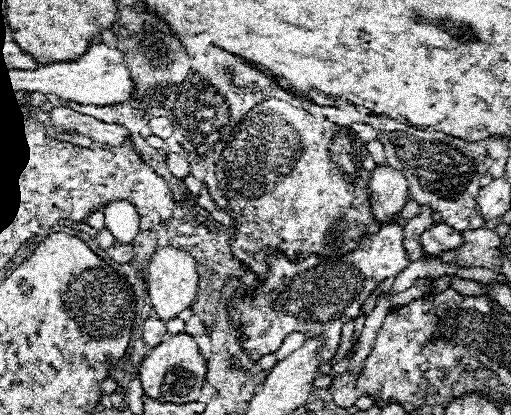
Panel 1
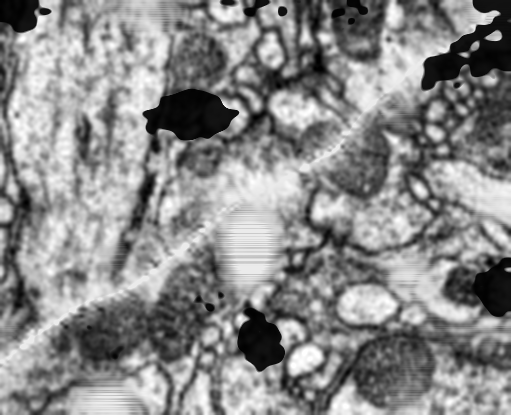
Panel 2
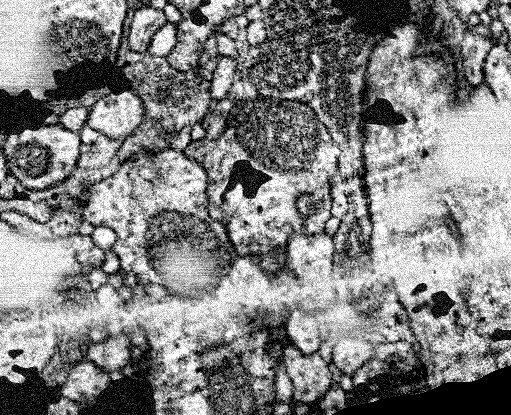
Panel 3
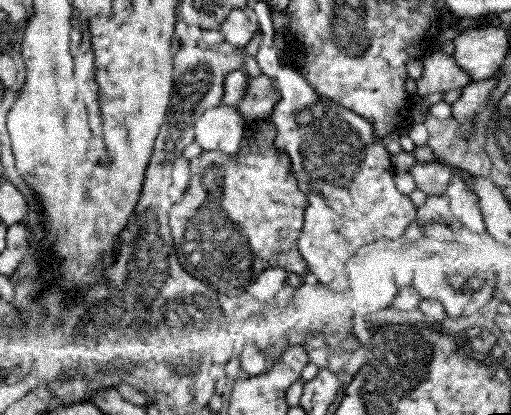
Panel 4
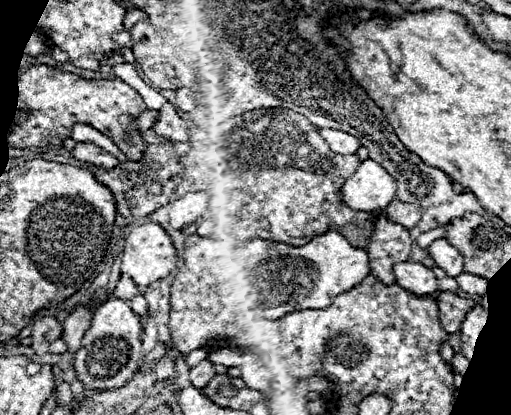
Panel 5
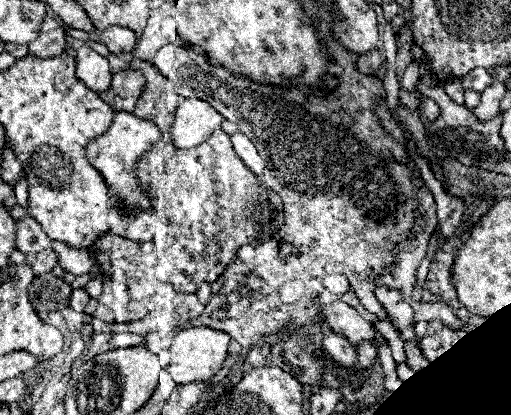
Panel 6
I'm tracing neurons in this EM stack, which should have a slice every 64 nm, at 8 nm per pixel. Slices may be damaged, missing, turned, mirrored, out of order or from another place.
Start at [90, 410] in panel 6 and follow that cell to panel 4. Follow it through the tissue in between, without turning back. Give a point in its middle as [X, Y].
[464, 279]

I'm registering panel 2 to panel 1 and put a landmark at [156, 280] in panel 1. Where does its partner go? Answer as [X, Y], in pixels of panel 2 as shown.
[362, 320]

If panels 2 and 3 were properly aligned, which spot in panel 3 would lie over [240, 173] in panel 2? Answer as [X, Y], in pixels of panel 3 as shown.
[274, 208]

